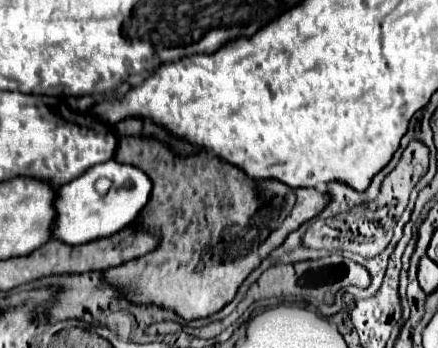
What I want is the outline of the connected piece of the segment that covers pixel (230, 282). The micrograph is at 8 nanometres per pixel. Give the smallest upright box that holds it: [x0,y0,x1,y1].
[105,136,331,320]

